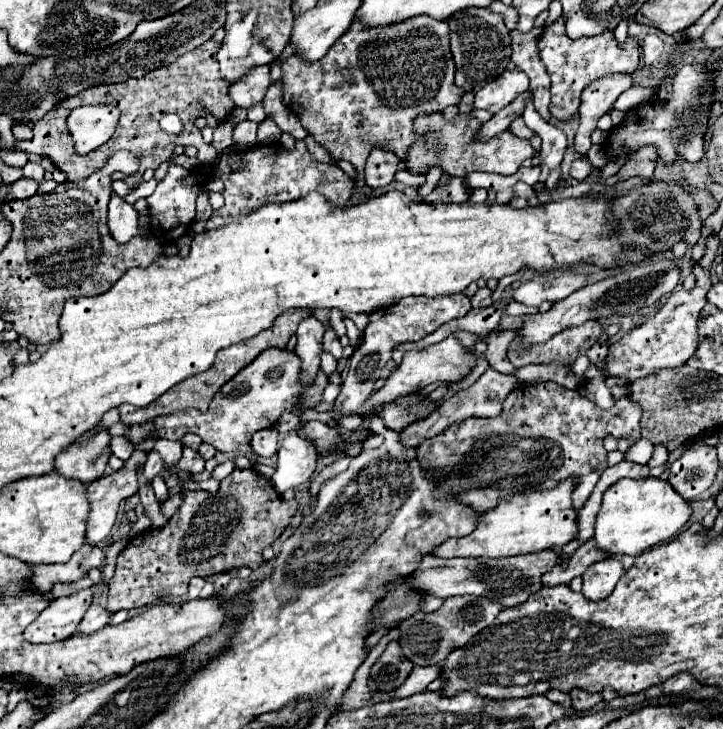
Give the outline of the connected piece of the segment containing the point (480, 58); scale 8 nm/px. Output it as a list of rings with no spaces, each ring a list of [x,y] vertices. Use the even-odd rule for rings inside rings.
[[[469,8],[469,10],[459,10],[457,14],[453,14],[453,18],[447,18],[449,24],[449,40],[451,40],[451,54],[455,60],[455,82],[463,92],[477,92],[481,90],[481,86],[485,86],[485,82],[491,82],[493,78],[497,78],[497,74],[501,74],[509,60],[511,60],[511,40],[509,40],[509,30],[505,28],[505,22],[499,14],[489,12],[489,8]]]

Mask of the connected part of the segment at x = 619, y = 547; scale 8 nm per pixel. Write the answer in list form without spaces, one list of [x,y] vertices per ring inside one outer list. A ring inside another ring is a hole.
[[[621,478],[615,482],[603,496],[601,510],[595,522],[595,542],[601,550],[613,556],[637,556],[647,548],[653,548],[659,542],[675,536],[691,518],[693,510],[689,500],[681,498],[669,486],[667,480],[661,478]]]

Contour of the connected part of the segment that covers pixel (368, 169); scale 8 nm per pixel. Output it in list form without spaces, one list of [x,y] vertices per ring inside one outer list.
[[[373,148],[367,164],[365,164],[365,182],[371,188],[381,188],[393,182],[395,172],[399,170],[399,158],[395,154],[389,154],[389,150]]]

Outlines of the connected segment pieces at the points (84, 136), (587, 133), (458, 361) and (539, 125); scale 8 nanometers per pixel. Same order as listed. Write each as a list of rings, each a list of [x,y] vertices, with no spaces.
[[[79,106],[67,117],[67,129],[73,134],[73,142],[79,155],[86,155],[103,146],[111,136],[119,120],[115,106]]]
[[[609,74],[597,82],[591,82],[581,94],[579,118],[581,124],[575,134],[573,148],[577,154],[587,154],[591,148],[591,134],[597,128],[597,120],[607,114],[613,102],[633,86],[633,76],[629,74]]]
[[[449,336],[445,338],[443,342],[439,344],[433,344],[425,350],[419,350],[419,352],[407,352],[403,362],[397,366],[397,370],[387,378],[385,386],[381,390],[377,390],[377,398],[371,398],[365,402],[365,406],[361,410],[365,412],[371,412],[375,410],[379,404],[385,404],[385,402],[391,402],[395,400],[397,396],[401,394],[413,394],[413,392],[419,392],[423,390],[425,386],[429,384],[435,384],[435,382],[461,382],[463,378],[469,376],[469,372],[477,366],[477,356],[473,352],[473,348],[467,348],[459,342],[457,336]]]
[[[527,90],[529,98],[527,98],[527,108],[523,112],[523,120],[525,124],[535,130],[541,140],[543,140],[543,148],[539,152],[539,158],[541,158],[541,182],[545,182],[549,170],[561,166],[561,160],[563,160],[563,154],[567,150],[567,138],[563,134],[563,130],[551,126],[549,122],[545,122],[537,110],[533,108],[533,98],[531,98],[531,90]]]

